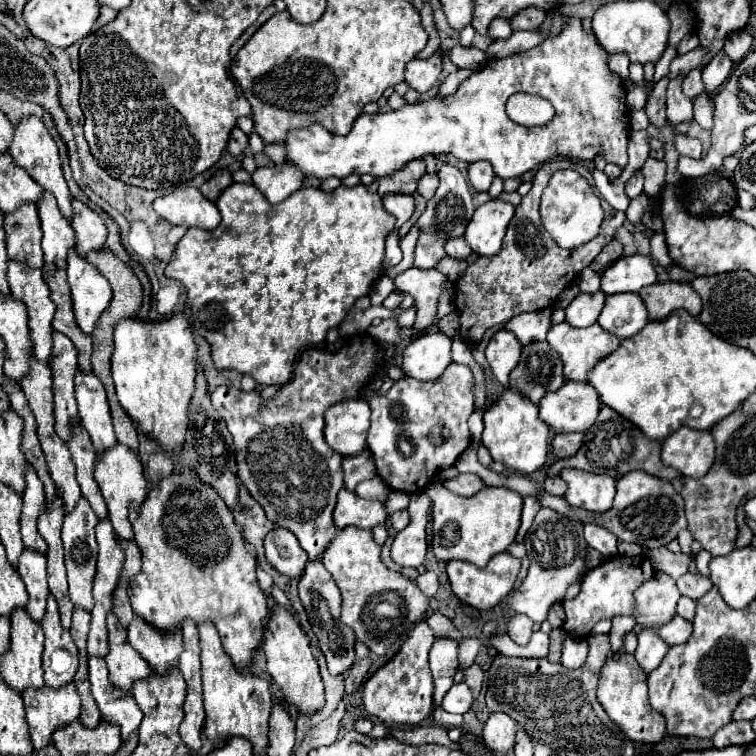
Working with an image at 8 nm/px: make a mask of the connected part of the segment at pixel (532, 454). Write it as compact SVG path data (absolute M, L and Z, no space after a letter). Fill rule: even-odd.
M505 390L499 400L487 410L483 416L485 430L483 430L483 446L489 450L491 458L495 462L505 464L507 468L525 474L525 472L535 472L543 468L547 460L547 438L549 438L549 428L547 424L539 418L539 410L533 402L529 402L523 394L515 390Z

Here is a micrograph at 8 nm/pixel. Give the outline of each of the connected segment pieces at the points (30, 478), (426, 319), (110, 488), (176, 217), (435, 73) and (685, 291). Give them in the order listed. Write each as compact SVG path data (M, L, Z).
M33 468L27 470L27 488L23 494L23 512L21 512L21 538L25 548L35 548L37 552L47 554L47 544L43 538L37 534L37 520L45 510L45 494L43 494L43 484L39 482L37 474Z
M409 268L395 278L395 288L413 294L417 318L413 324L413 332L427 330L435 324L439 296L443 292L453 292L453 286L447 286L447 276L439 270L419 270Z
M115 444L115 448L109 448L101 460L95 466L95 480L101 488L101 494L105 498L107 510L109 510L109 520L115 528L115 536L119 540L133 540L133 528L129 522L129 512L135 510L139 512L145 496L147 496L147 482L143 476L143 466L139 458L123 444Z
M179 188L167 196L161 196L153 202L155 212L167 220L171 226L185 226L185 228L201 228L201 230L215 230L221 222L215 202L207 200L197 188Z
M433 54L427 60L411 60L405 68L405 82L419 94L429 92L441 74L441 56Z
M657 282L641 288L639 296L647 306L651 322L663 320L677 308L687 310L691 316L699 316L701 312L701 298L687 282Z

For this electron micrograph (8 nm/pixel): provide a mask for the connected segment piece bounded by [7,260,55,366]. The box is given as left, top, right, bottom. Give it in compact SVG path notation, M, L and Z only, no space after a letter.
M9 260L7 280L11 294L27 306L29 314L29 332L33 342L33 352L39 362L51 366L51 348L53 348L53 314L55 304L49 298L49 288L41 276L41 270L27 270L25 264Z

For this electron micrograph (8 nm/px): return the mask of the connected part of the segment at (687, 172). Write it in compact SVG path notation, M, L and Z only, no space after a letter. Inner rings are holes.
M679 158L679 166L677 170L685 176L685 178L695 178L695 176L705 176L707 168L703 166L703 160L693 160L693 158Z

